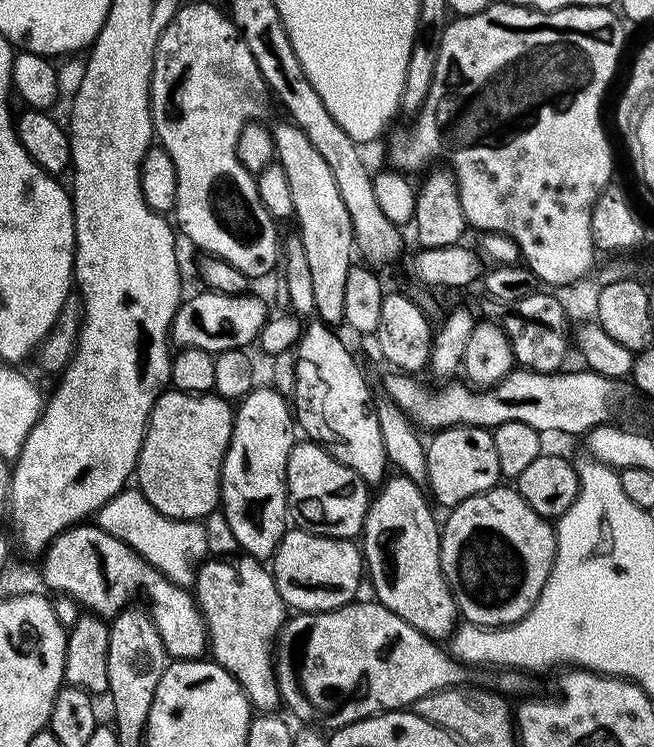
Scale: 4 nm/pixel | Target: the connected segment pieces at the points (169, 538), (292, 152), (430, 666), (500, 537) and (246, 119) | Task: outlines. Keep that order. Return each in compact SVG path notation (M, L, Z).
M135 486L125 487L110 502L98 509L94 517L96 527L106 530L114 538L128 544L180 588L191 589L196 582L196 567L209 555L208 532L198 520L172 520L166 514L154 510L150 502Z
M291 121L272 124L270 131L275 143L277 163L283 166L294 199L294 220L298 222L298 244L305 252L313 283L315 315L329 326L343 323L345 312L346 277L353 265L355 236L346 204L334 185L330 168L310 140Z
M379 602L360 603L343 604L333 612L293 615L293 620L291 617L280 630L274 649L276 684L280 687L283 707L288 707L298 719L306 720L302 722L316 726L329 724L329 729L335 730L385 710L407 709L415 706L418 698L426 698L426 694L465 683L465 665L445 649L444 653L437 641L414 630L410 622L398 618L398 614L386 610Z
M497 486L486 490L482 494L474 494L474 498L466 498L466 502L462 502L458 507L451 509L447 513L448 516L443 517L442 527L440 530L440 561L442 562L442 570L446 582L450 586L450 590L456 599L457 613L469 624L481 624L483 628L505 628L507 624L516 624L531 610L534 602L538 602L538 598L542 594L542 586L546 586L546 582L552 573L552 567L556 561L556 529L545 517L539 516L534 510L530 510L530 506L521 498L520 493L515 487Z
M187 4L176 9L174 18L162 30L152 71L154 136L159 147L170 154L178 178L174 220L179 235L197 244L201 253L222 258L242 276L268 276L275 268L277 271L282 260L280 232L276 229L279 227L266 206L262 206L262 198L258 198L255 175L238 162L236 143L238 134L248 124L265 119L270 89L231 15L223 7L215 8L212 4Z

